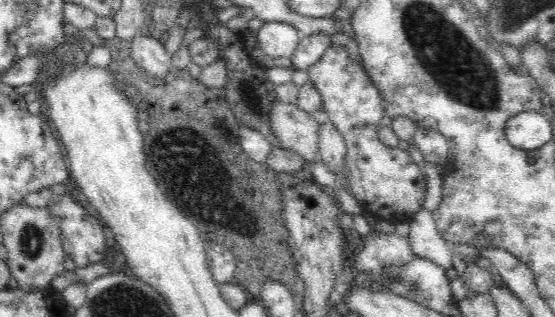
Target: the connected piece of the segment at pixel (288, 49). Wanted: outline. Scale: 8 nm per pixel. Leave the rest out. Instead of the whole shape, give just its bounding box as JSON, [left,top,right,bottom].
[257,22,300,58]

